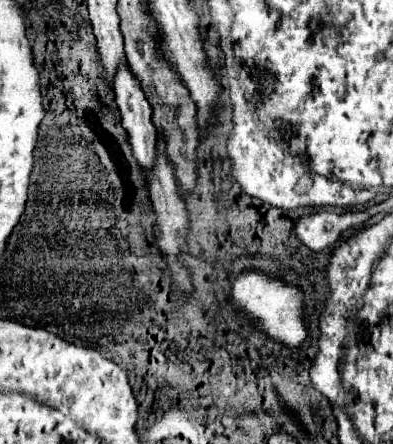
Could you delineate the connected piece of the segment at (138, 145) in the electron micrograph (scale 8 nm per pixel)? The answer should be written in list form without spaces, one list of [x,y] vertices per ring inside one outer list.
[[[127,62],[117,68],[115,80],[113,80],[113,90],[115,90],[115,102],[117,102],[121,118],[123,118],[123,126],[127,128],[129,142],[133,146],[133,156],[145,168],[145,174],[149,174],[149,168],[153,166],[153,160],[155,160],[155,126],[151,122],[153,108],[147,102],[147,96],[145,96],[143,88],[141,88],[139,78],[135,76],[135,72],[131,70],[131,66]]]

